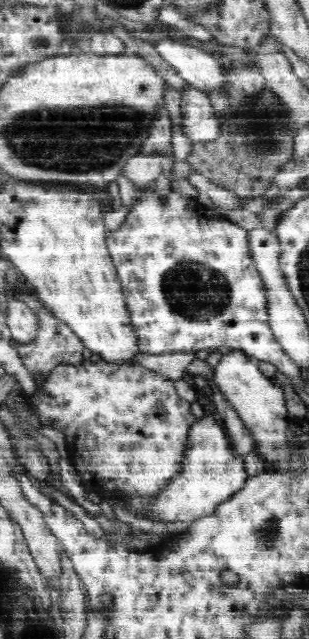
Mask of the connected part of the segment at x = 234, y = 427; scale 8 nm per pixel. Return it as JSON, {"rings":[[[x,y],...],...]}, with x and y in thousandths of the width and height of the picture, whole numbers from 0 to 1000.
{"rings":[[[693,609],[693,628],[702,645],[715,649],[715,664],[735,687],[741,687],[744,707],[770,718],[786,721],[793,714],[822,706],[819,687],[773,657],[761,642],[735,632],[728,623]]]}

